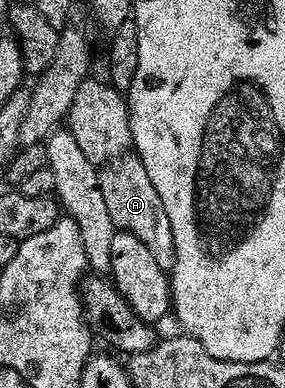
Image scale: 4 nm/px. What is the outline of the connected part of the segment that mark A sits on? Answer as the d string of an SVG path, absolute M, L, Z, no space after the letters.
M125 154L103 165L99 174L102 199L117 231L134 234L140 242L145 243L158 266L166 272L171 271L174 242L170 218L166 218L166 206L162 206L162 198L158 198L158 190L154 190L154 182L150 182L150 174L146 174L146 166L142 166L139 156Z

